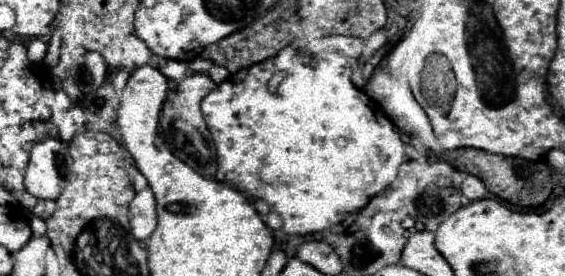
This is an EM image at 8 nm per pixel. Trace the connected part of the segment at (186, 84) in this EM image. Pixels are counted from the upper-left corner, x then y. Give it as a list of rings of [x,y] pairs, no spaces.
[[[188,74],[178,82],[178,88],[172,96],[162,102],[160,108],[160,136],[164,144],[188,166],[194,166],[206,178],[214,178],[216,174],[216,148],[206,130],[206,122],[200,112],[200,100],[214,88],[214,82],[206,74]]]

